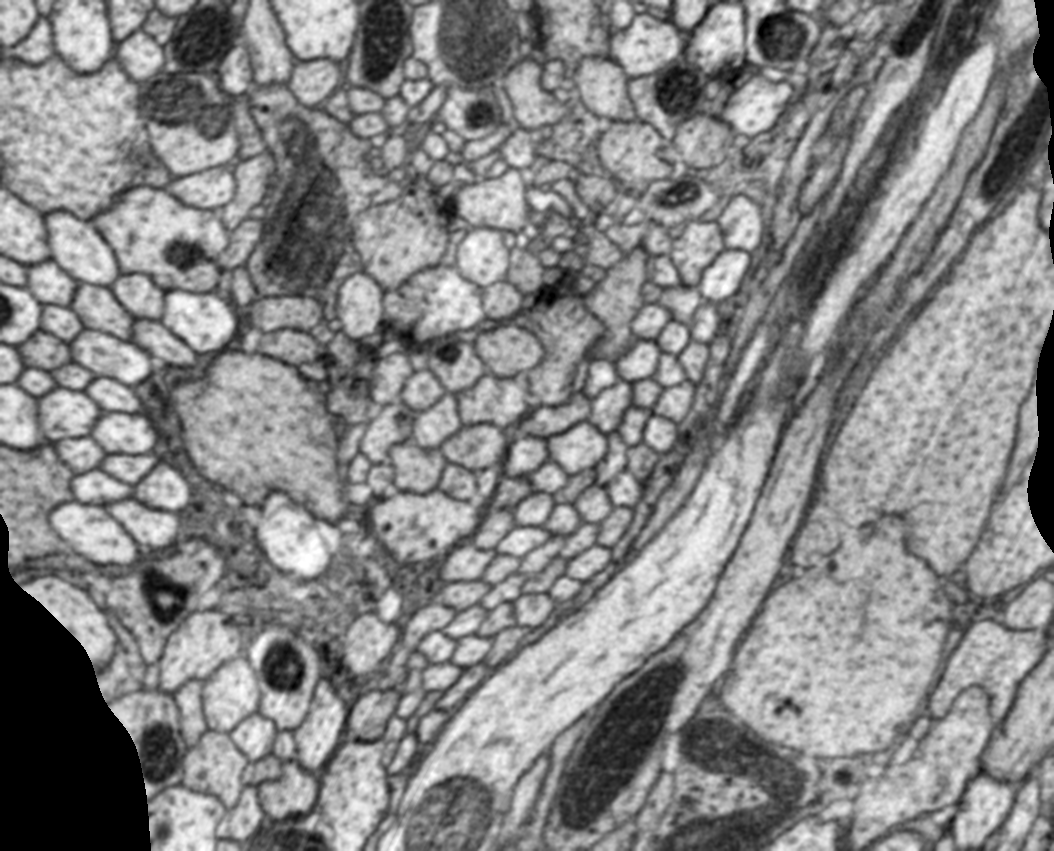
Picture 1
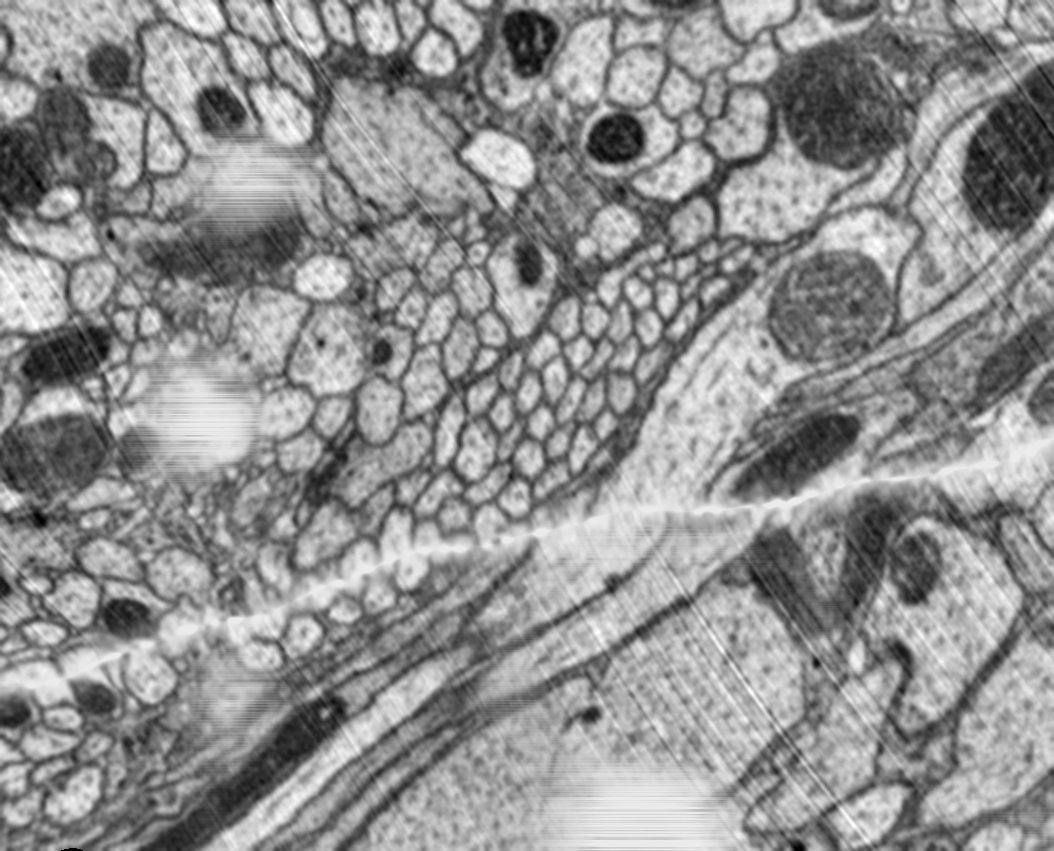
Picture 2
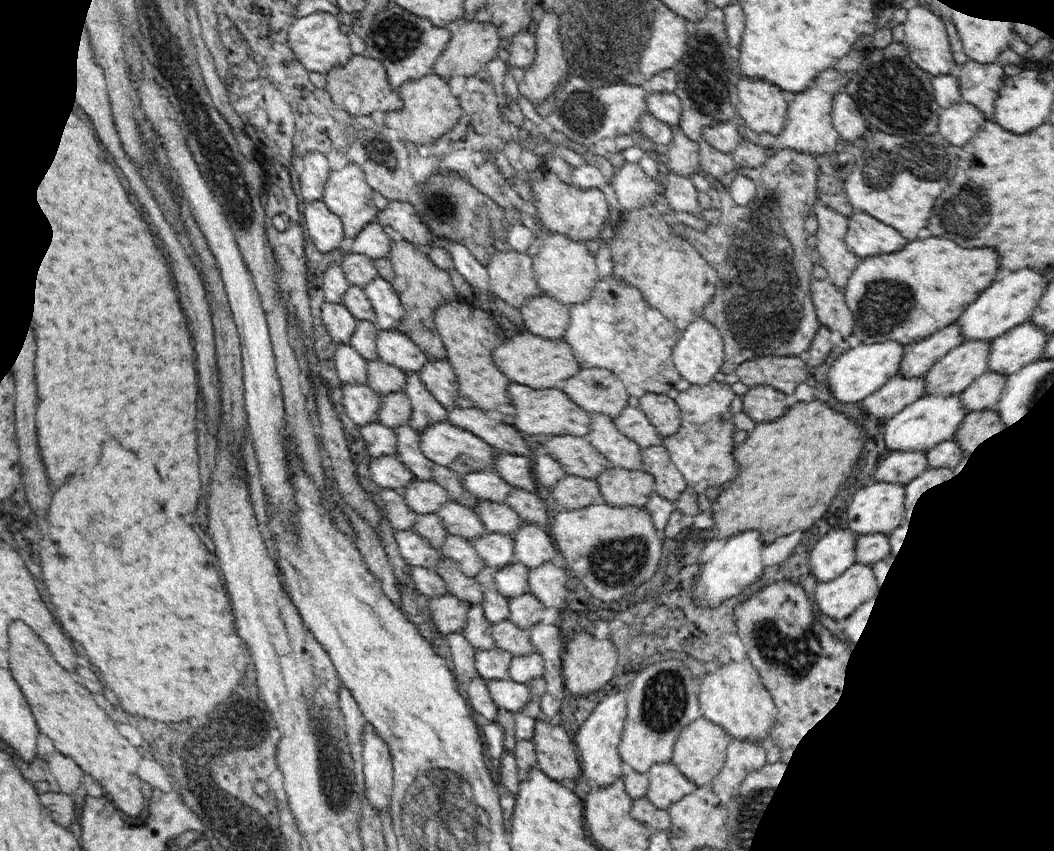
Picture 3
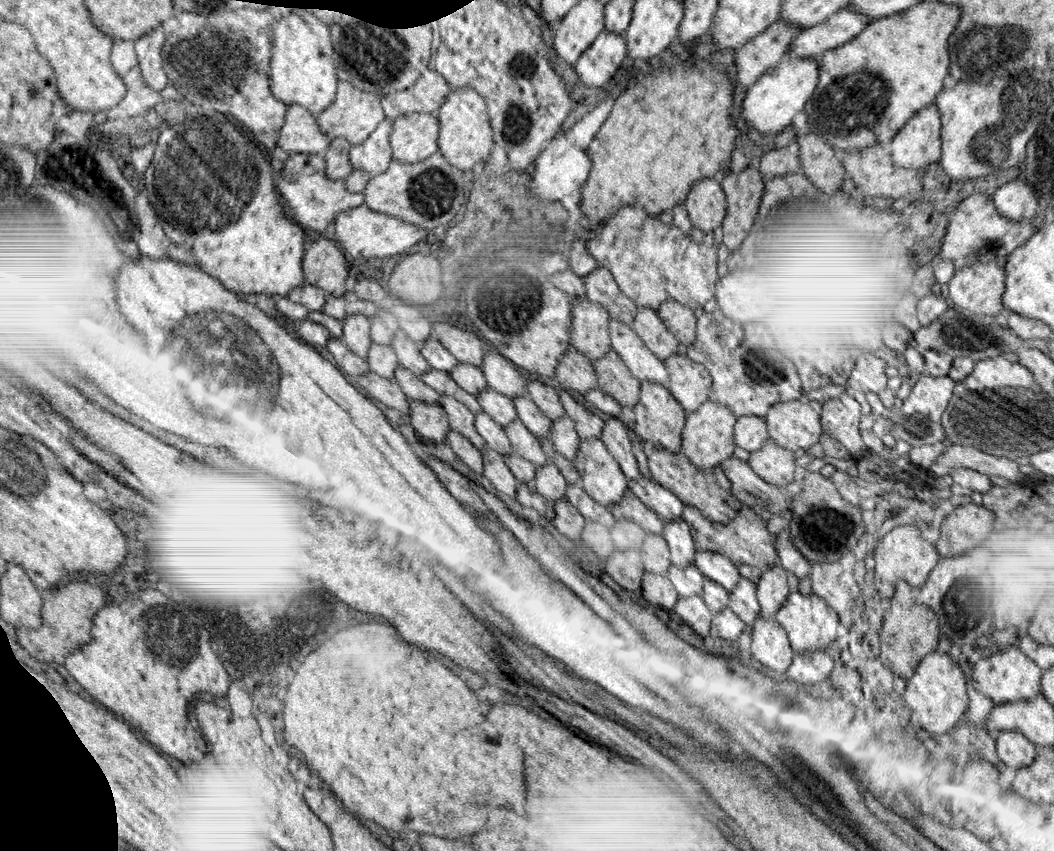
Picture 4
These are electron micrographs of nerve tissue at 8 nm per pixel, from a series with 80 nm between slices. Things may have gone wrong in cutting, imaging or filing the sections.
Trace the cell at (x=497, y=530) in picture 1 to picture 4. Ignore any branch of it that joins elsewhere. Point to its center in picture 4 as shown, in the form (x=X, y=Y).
(x=501, y=374)

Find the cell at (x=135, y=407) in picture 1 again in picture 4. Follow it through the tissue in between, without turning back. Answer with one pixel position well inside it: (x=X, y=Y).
(x=700, y=7)

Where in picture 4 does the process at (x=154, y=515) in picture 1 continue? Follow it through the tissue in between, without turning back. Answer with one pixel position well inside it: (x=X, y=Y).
(x=575, y=33)

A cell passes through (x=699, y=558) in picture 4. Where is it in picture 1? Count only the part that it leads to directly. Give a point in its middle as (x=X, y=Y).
(x=649, y=322)

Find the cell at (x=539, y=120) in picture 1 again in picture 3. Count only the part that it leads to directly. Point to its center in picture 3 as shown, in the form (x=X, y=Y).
(x=550, y=65)

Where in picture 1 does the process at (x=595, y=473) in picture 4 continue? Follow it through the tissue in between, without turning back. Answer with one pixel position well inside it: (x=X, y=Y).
(x=578, y=449)

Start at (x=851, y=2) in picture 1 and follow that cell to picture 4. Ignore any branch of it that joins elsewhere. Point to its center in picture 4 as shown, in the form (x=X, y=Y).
(x=982, y=778)

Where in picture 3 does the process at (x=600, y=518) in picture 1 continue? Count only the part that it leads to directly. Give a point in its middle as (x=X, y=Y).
(x=424, y=496)

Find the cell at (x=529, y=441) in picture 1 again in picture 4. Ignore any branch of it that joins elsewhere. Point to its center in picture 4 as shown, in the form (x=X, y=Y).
(x=589, y=425)

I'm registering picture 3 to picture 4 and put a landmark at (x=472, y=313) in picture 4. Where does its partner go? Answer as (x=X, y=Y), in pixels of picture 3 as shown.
(x=590, y=593)

